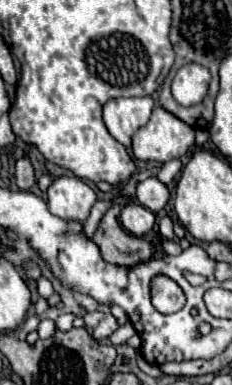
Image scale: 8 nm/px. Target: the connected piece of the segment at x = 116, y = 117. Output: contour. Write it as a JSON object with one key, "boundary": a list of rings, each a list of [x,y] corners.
{"boundary":[[[151,97],[111,99],[103,105],[103,123],[121,145],[131,147],[131,135],[149,121],[153,105]]]}

